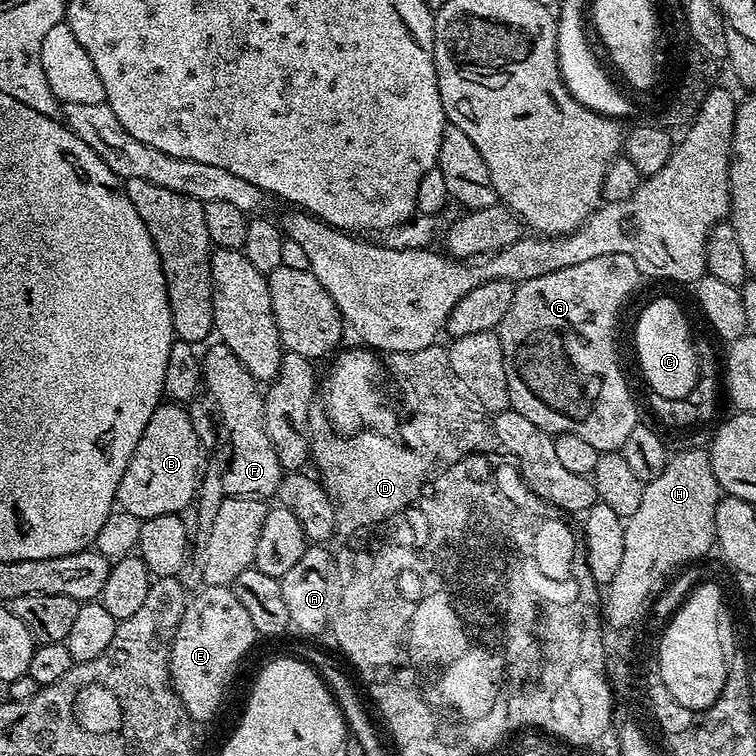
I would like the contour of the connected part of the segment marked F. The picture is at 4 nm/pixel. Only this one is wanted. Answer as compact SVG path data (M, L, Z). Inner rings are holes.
M219 342L212 343L202 352L202 384L207 395L220 404L222 422L226 422L232 447L232 457L228 459L228 465L222 474L224 495L228 498L275 497L282 469L278 454L274 454L274 442L270 442L270 434L266 434L261 385L252 377L250 370L246 370L246 366L238 362L238 354L234 354L234 350Z

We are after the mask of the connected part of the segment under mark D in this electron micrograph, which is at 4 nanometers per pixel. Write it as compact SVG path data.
M435 343L428 348L412 352L412 362L416 372L422 374L422 380L426 384L426 396L424 404L417 405L412 410L408 443L398 445L393 439L373 438L367 431L349 436L333 434L310 442L311 461L318 466L321 481L336 505L335 528L339 539L351 539L357 530L368 528L405 511L419 499L424 490L422 488L428 482L433 483L464 457L491 453L491 448L496 444L496 431L492 429L490 414L482 406L482 402L478 402L478 397L466 387L466 382L462 382L462 378L454 374L447 347Z

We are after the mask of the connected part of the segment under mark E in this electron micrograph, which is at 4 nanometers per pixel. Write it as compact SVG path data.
M210 584L201 589L197 596L195 593L189 599L176 631L170 637L172 648L167 649L168 669L172 672L172 689L178 694L182 706L188 711L193 722L215 718L216 711L228 692L228 683L231 682L236 667L243 662L244 655L255 646L256 640L258 641L254 622L250 622L250 613L246 611L246 606L242 606L242 602L238 602L231 587Z

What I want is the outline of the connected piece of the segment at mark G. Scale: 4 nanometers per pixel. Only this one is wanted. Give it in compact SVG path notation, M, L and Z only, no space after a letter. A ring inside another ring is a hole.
M602 254L602 258L590 258L590 262L578 262L578 266L566 266L566 270L554 270L550 274L521 280L516 284L514 302L510 304L510 310L506 310L506 318L502 318L498 329L502 354L506 362L506 382L510 390L508 403L511 411L523 414L544 432L578 434L578 438L590 442L590 446L594 446L594 450L599 452L619 452L623 449L626 438L630 438L630 430L634 430L634 426L638 423L638 416L636 416L636 400L628 389L628 380L620 369L620 356L616 353L616 323L620 320L620 311L623 310L628 295L635 290L639 280L642 280L642 273L636 267L634 258L626 254Z

